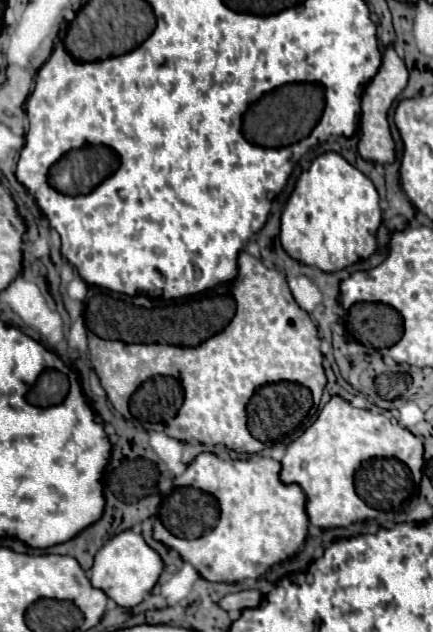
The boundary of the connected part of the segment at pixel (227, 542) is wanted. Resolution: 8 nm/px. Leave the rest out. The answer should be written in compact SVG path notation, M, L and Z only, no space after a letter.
M201 453L187 471L175 479L173 493L165 497L159 519L155 521L155 539L175 549L189 561L207 581L235 583L243 579L257 579L275 563L293 557L307 539L309 519L305 513L307 497L303 489L293 483L287 485L279 479L281 463L271 457L249 457L245 461L225 461L213 453Z

